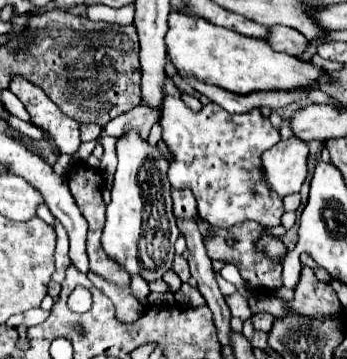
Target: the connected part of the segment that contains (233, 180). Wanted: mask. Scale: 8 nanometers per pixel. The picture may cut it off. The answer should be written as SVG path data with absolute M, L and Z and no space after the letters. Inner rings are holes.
M167 78L167 98L163 102L161 128L163 140L173 150L175 162L169 166L169 182L173 190L189 188L197 198L199 218L217 228L253 220L261 226L279 226L283 202L279 196L263 188L261 154L279 142L279 130L255 108L247 114L229 114L219 104L209 102L199 112L191 112L183 102L177 86Z

